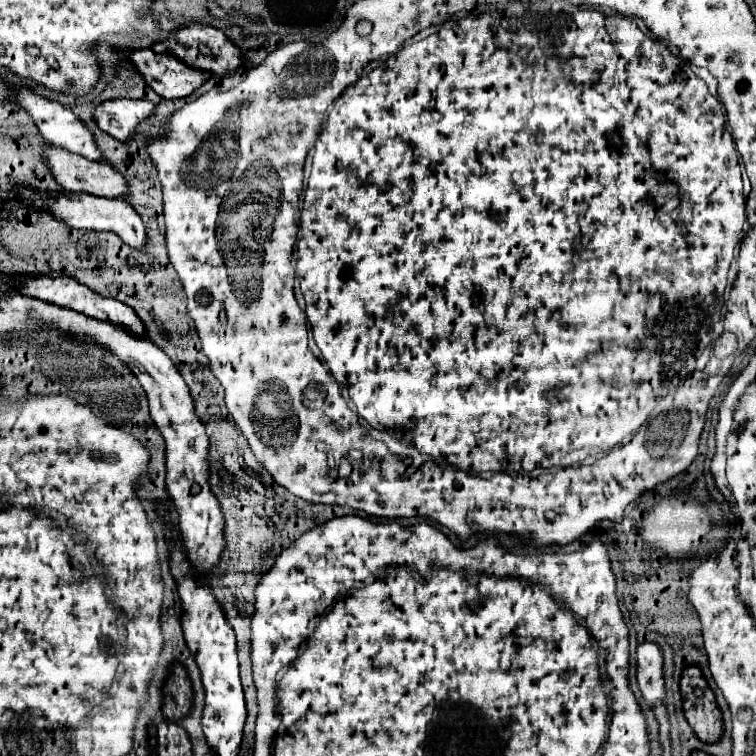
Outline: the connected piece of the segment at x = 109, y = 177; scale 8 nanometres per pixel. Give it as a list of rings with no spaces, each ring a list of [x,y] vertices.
[[[47,146],[43,156],[45,156],[45,164],[49,172],[53,174],[55,182],[63,186],[65,192],[87,192],[87,194],[103,196],[103,198],[125,198],[127,196],[127,182],[123,182],[123,176],[117,170],[111,170],[111,166],[103,162],[89,160],[79,154],[55,148],[55,146]]]

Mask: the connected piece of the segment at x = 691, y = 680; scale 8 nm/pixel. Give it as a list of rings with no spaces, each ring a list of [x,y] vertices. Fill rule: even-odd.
[[[687,666],[681,674],[679,684],[683,696],[683,712],[689,726],[695,730],[701,742],[713,744],[721,738],[723,722],[721,712],[715,704],[715,694],[709,688],[707,680],[703,678],[697,666]]]

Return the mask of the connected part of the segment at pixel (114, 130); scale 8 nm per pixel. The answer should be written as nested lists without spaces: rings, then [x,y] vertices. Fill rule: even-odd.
[[[113,98],[95,108],[97,126],[117,140],[131,138],[133,130],[153,112],[153,104],[147,100]]]

